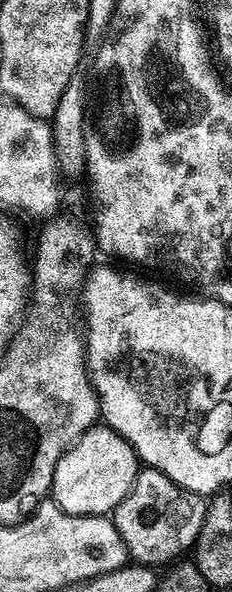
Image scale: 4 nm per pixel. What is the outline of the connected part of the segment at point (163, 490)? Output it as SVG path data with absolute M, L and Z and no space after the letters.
M150 468L140 469L138 476L135 477L135 486L127 493L125 500L113 512L113 521L117 532L127 545L130 557L136 563L159 568L162 562L171 562L174 558L179 558L187 549L191 550L199 540L199 535L203 532L203 521L207 519L208 503L204 495L194 494L169 480L161 472Z

